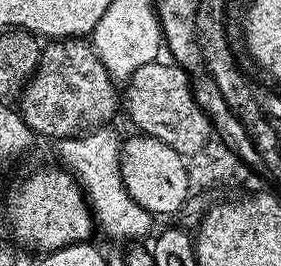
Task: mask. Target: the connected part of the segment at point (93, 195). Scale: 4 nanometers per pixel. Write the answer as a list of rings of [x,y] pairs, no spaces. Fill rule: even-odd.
[[[102,125],[99,126],[97,129],[90,129],[87,130],[85,133],[79,133],[76,135],[71,135],[69,139],[61,140],[57,144],[58,147],[58,155],[60,158],[63,159],[61,162],[64,164],[65,170],[69,171],[71,175],[74,176],[75,179],[78,180],[80,186],[82,186],[82,194],[86,196],[87,203],[90,204],[91,212],[94,216],[95,222],[97,226],[100,228],[100,231],[103,231],[104,234],[107,235],[110,239],[130,239],[126,241],[138,241],[142,234],[145,233],[146,230],[150,227],[150,222],[152,222],[152,216],[149,211],[146,211],[140,205],[136,205],[136,201],[132,198],[132,196],[128,193],[128,189],[124,185],[124,181],[122,180],[122,169],[119,165],[120,163],[120,139],[117,139],[116,136],[113,135],[112,132],[109,131],[109,126]]]

